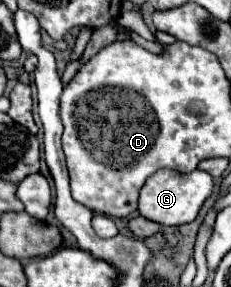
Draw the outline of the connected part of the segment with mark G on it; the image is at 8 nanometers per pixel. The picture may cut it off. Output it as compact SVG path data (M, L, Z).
M159 169L157 173L153 173L143 189L141 189L141 197L139 197L139 213L149 219L155 221L159 225L183 225L183 223L191 223L203 201L211 195L213 191L213 177L209 173L203 173L199 169L195 169L193 173L179 173L179 171L171 171L171 169Z

